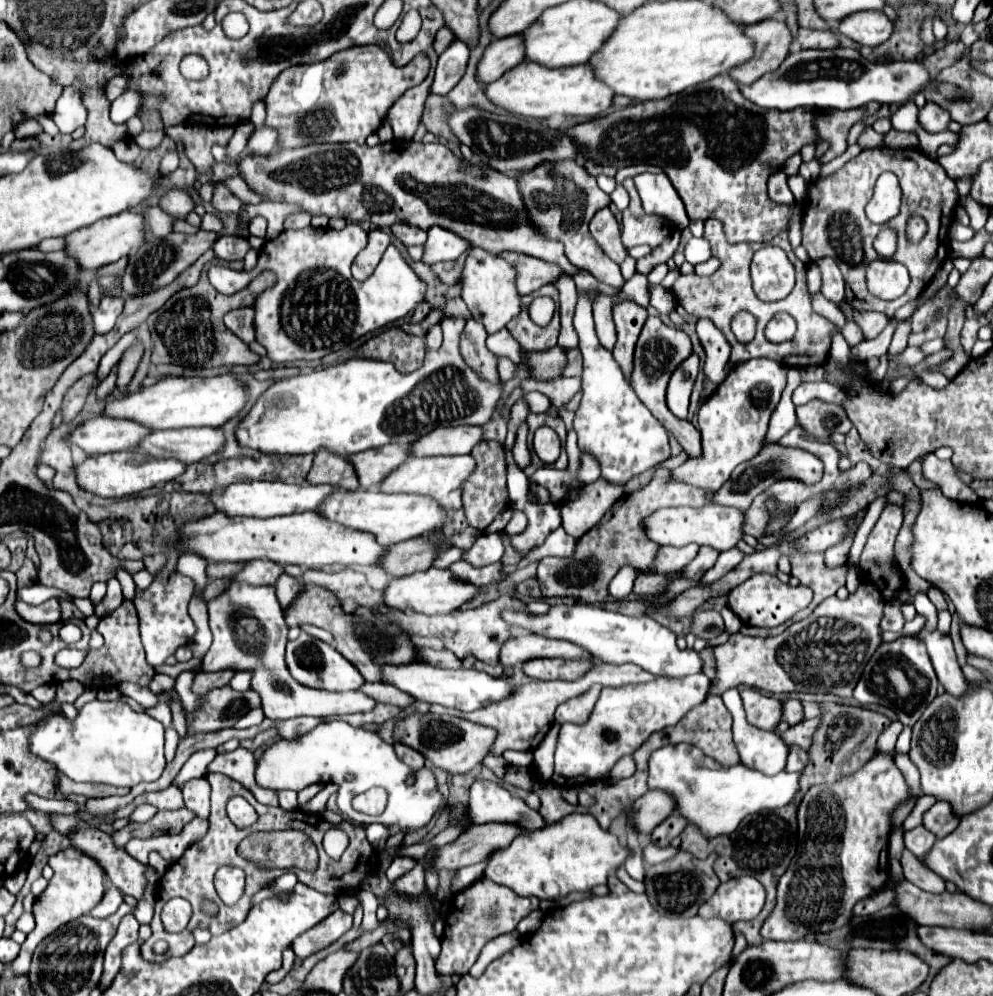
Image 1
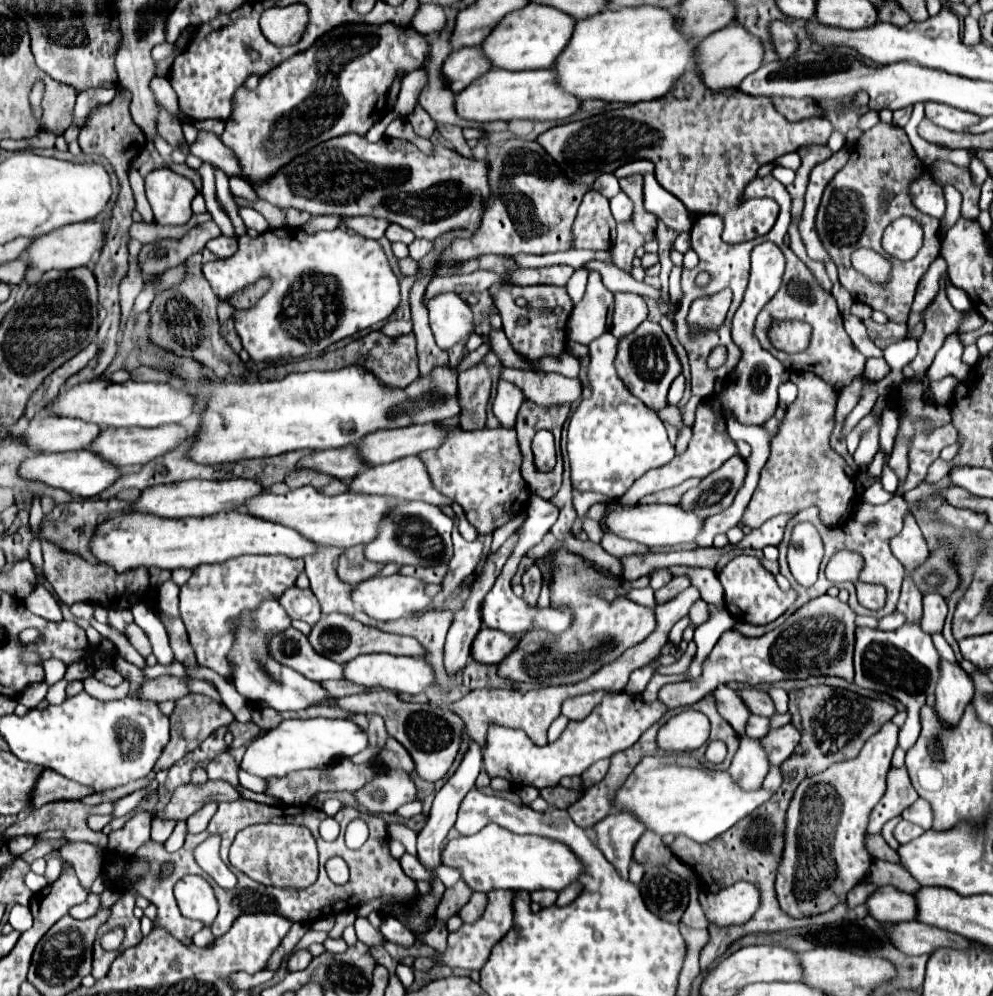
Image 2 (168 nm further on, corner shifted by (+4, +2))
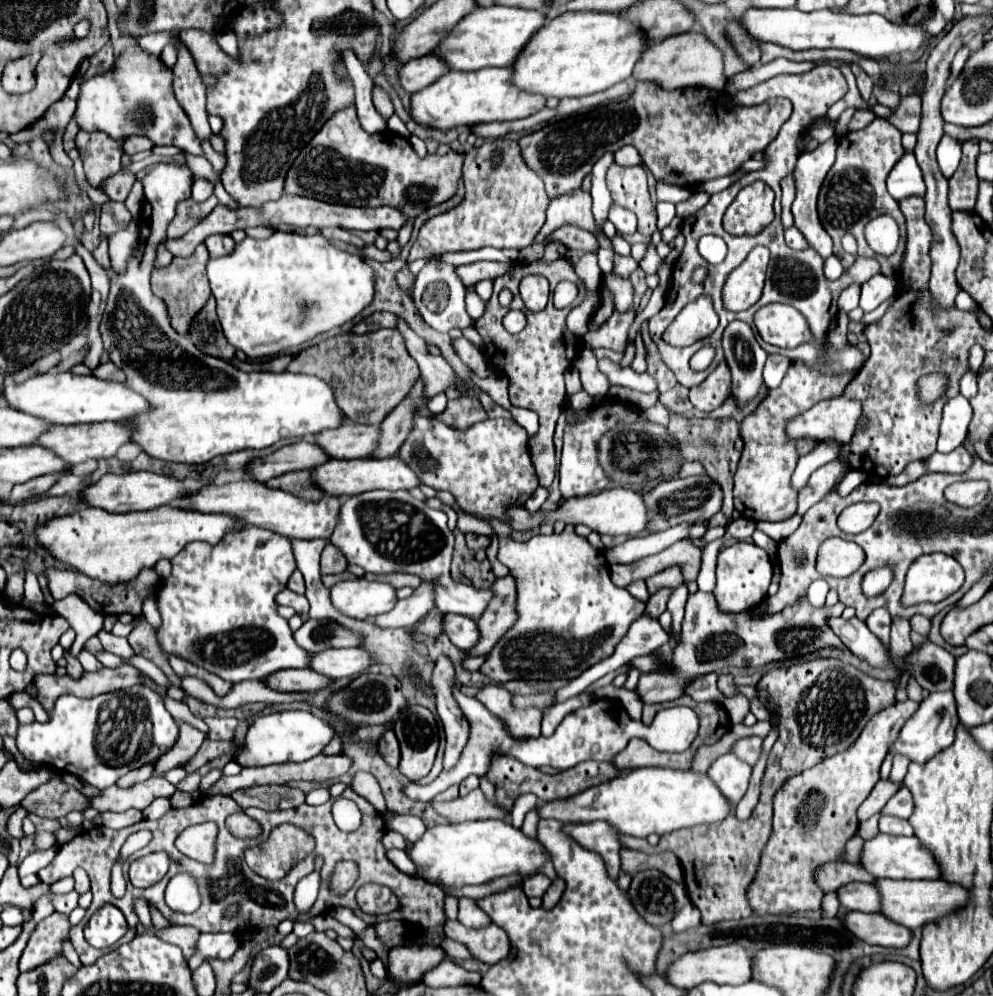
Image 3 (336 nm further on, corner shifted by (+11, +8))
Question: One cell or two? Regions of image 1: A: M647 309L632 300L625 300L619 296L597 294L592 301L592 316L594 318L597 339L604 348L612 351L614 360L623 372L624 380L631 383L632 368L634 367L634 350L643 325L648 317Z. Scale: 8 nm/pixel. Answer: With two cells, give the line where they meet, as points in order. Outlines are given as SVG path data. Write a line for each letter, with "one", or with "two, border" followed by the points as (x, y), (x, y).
A: two, border (619, 298), (611, 308), (616, 335), (612, 350)

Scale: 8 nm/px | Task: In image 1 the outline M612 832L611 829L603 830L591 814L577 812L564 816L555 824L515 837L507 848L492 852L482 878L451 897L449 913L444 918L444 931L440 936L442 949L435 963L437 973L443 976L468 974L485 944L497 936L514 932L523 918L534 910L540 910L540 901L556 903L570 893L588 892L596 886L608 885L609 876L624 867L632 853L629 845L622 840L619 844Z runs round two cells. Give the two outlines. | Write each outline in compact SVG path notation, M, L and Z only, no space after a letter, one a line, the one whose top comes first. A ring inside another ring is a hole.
M577 812L564 816L555 824L546 825L533 832L515 837L515 841L511 842L507 848L492 852L488 858L487 867L484 869L484 875L500 886L511 888L512 892L521 897L536 896L536 899L540 901L556 903L570 893L588 892L596 886L608 885L609 876L624 867L632 851L622 840L619 844L617 836L613 836L612 832L611 829L603 830L591 814Z
M483 875L464 890L454 893L448 909L447 918L444 918L444 931L440 936L442 949L435 968L443 976L460 976L468 974L487 942L514 932L523 918L534 910L540 910L540 899L516 895L511 888L500 886Z

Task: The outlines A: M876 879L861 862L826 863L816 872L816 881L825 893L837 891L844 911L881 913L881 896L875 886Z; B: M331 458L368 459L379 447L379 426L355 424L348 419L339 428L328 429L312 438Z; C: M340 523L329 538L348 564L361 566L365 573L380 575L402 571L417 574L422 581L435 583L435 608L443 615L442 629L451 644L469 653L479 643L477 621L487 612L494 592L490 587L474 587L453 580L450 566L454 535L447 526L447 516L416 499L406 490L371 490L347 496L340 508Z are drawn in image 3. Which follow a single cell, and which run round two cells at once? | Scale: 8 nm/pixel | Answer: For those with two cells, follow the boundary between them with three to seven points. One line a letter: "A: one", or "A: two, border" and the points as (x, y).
A: two, border (874, 883), (859, 880), (851, 881), (845, 883), (837, 891)
B: one
C: two, border (443, 615), (461, 614), (476, 621)

